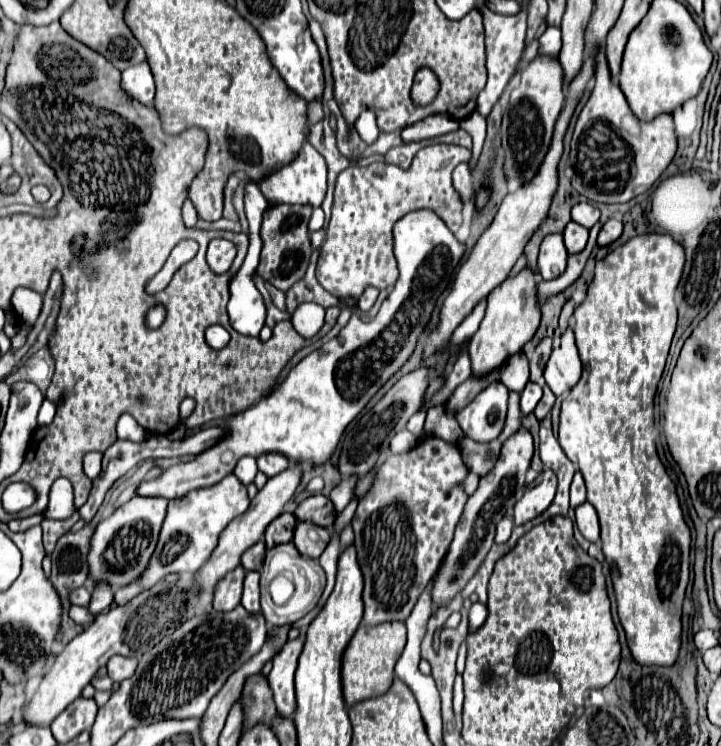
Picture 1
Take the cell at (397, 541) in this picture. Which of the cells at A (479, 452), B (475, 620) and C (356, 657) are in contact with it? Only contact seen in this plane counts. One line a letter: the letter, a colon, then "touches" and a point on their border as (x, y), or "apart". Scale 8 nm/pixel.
A: touches (463, 459)
B: apart
C: touches (383, 622)

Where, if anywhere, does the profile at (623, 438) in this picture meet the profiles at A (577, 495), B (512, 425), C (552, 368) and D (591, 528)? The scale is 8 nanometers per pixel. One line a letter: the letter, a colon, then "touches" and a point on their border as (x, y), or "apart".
A: touches (584, 483)
B: apart
C: touches (578, 358)
D: touches (597, 517)

